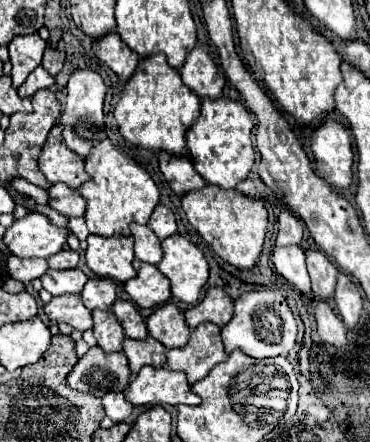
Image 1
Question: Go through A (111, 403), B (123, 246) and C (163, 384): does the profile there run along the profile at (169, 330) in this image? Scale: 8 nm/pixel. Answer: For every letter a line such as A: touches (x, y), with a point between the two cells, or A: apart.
A: apart
B: apart
C: apart

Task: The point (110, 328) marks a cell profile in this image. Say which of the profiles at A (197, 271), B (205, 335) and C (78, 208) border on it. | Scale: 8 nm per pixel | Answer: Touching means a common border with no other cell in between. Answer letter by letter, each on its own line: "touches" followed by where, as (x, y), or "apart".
A: apart
B: apart
C: apart

